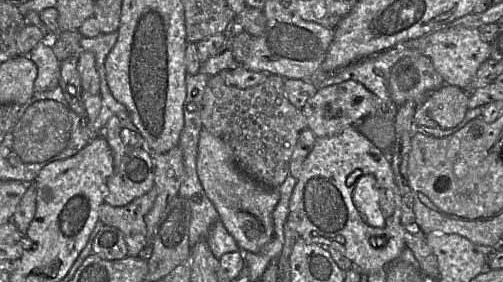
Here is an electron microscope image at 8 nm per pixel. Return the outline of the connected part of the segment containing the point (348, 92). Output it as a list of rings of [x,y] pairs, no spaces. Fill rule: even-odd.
[[[347,80],[321,89],[310,97],[301,109],[306,118],[308,128],[315,136],[333,136],[346,127],[357,125],[361,120],[374,113],[379,108],[379,100],[363,84]]]

